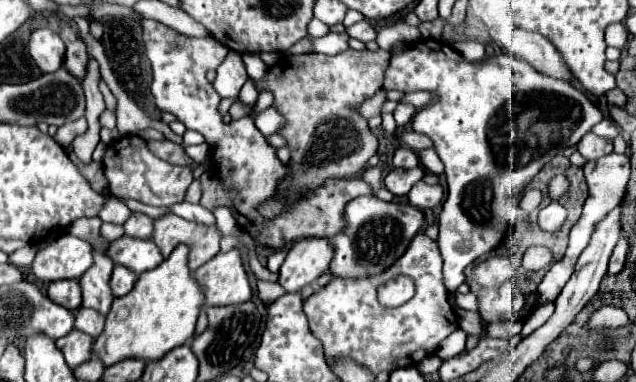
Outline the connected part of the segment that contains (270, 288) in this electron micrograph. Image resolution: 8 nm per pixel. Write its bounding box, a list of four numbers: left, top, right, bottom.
[257,279,285,303]

